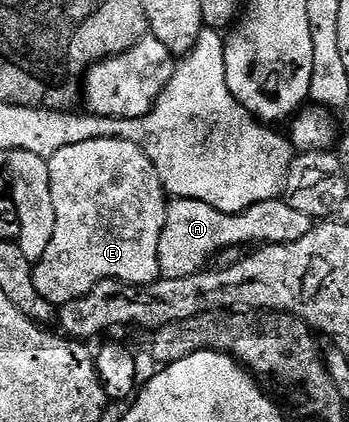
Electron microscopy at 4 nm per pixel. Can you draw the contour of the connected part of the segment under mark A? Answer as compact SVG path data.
M173 198L165 207L163 236L159 240L161 278L182 278L183 276L202 273L210 265L209 258L215 257L217 253L218 257L227 250L237 250L242 248L241 246L249 246L245 248L253 248L258 244L274 246L275 244L287 244L295 240L303 240L303 236L307 236L307 232L311 232L314 225L315 220L311 216L306 216L304 212L291 208L291 204L276 198L255 204L238 214L219 212L215 208L211 208L211 204L203 204L199 200Z

